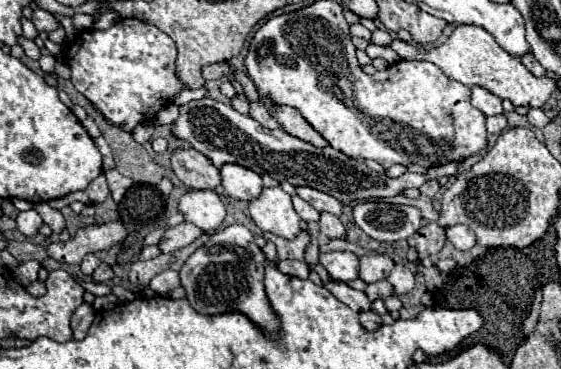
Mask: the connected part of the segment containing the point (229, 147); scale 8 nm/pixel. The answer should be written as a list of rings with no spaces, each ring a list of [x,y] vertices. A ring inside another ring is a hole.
[[[204,97],[200,101],[190,101],[180,107],[180,117],[174,123],[174,135],[186,139],[194,149],[210,157],[210,161],[216,167],[222,167],[224,163],[238,163],[260,175],[270,173],[276,181],[288,181],[292,185],[310,185],[318,191],[336,197],[342,203],[352,203],[372,197],[394,197],[408,187],[422,187],[430,179],[456,175],[460,167],[458,161],[450,161],[446,165],[428,169],[426,175],[406,171],[402,177],[390,179],[386,177],[386,173],[376,173],[364,163],[358,163],[358,159],[352,159],[332,147],[318,149],[314,145],[308,145],[306,141],[300,141],[298,137],[292,137],[290,133],[284,133],[284,129],[272,131],[260,125],[258,121],[254,121],[252,117],[238,113],[232,105],[214,101],[210,97]]]

